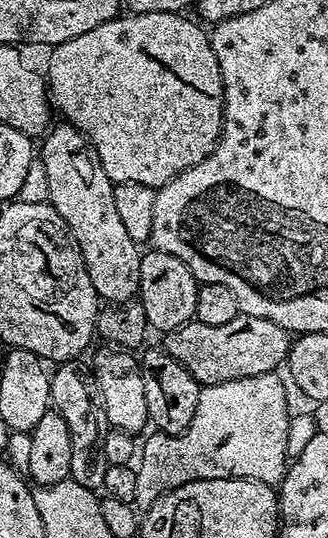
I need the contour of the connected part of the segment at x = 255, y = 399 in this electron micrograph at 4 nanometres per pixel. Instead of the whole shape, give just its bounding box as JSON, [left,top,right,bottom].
[136,373,291,508]

